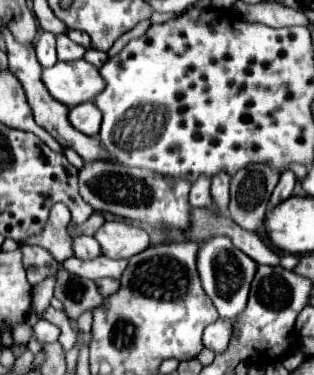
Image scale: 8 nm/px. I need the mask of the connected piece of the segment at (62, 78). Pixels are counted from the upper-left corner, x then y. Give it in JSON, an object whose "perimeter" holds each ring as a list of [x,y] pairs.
{"perimeter":[[[78,59],[78,61],[58,61],[54,67],[50,69],[44,69],[42,71],[42,81],[46,85],[46,89],[50,91],[50,95],[54,99],[58,99],[60,103],[68,105],[68,107],[74,107],[74,105],[80,105],[80,103],[86,103],[86,101],[92,101],[104,87],[104,79],[100,77],[98,69],[94,65],[90,65],[88,61],[84,59]]]}

